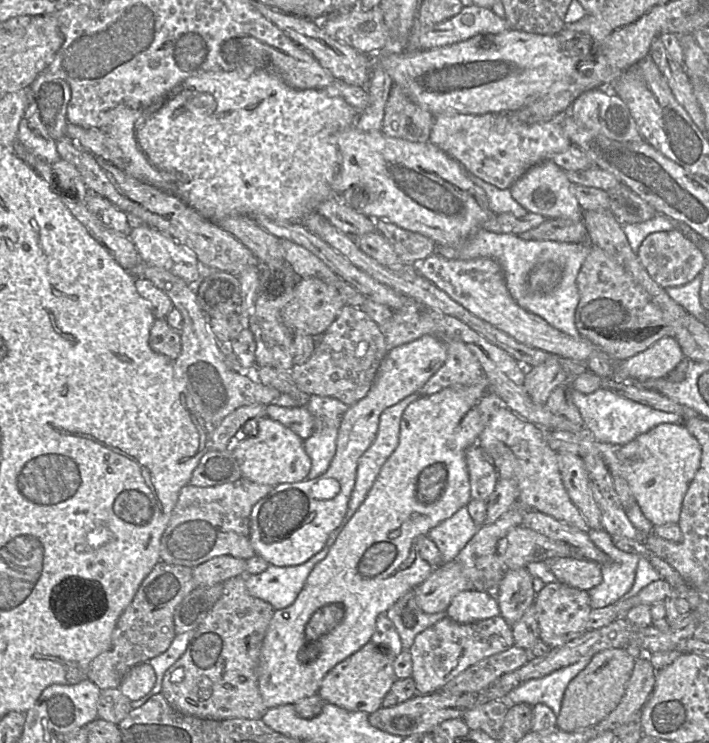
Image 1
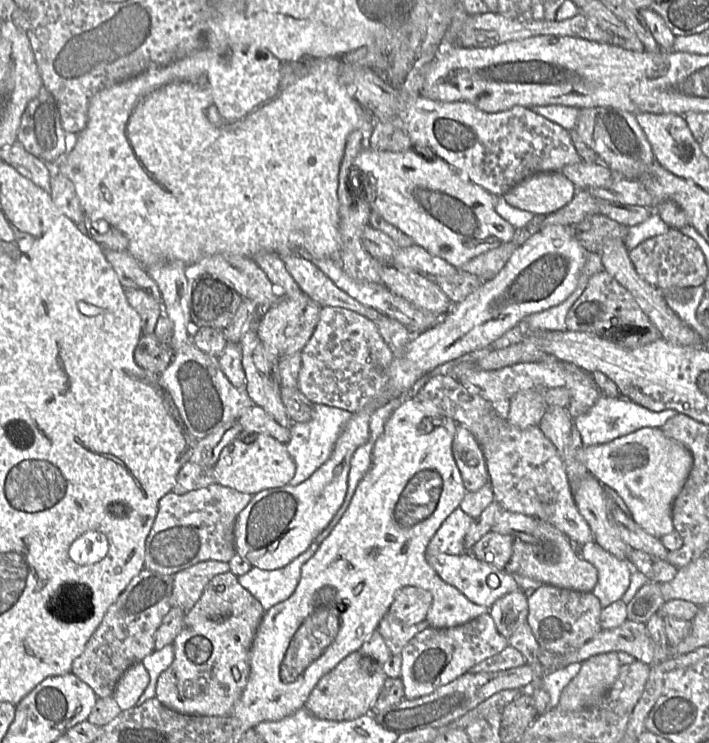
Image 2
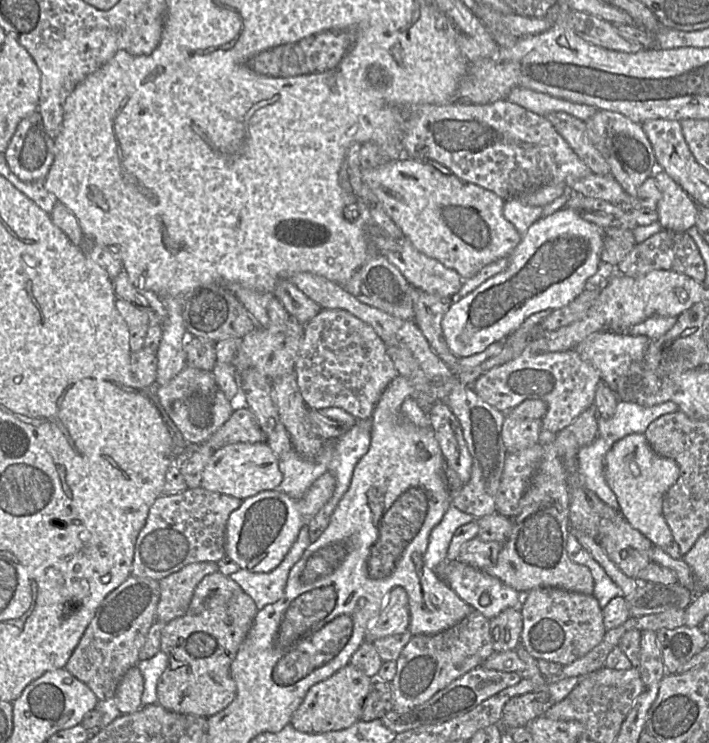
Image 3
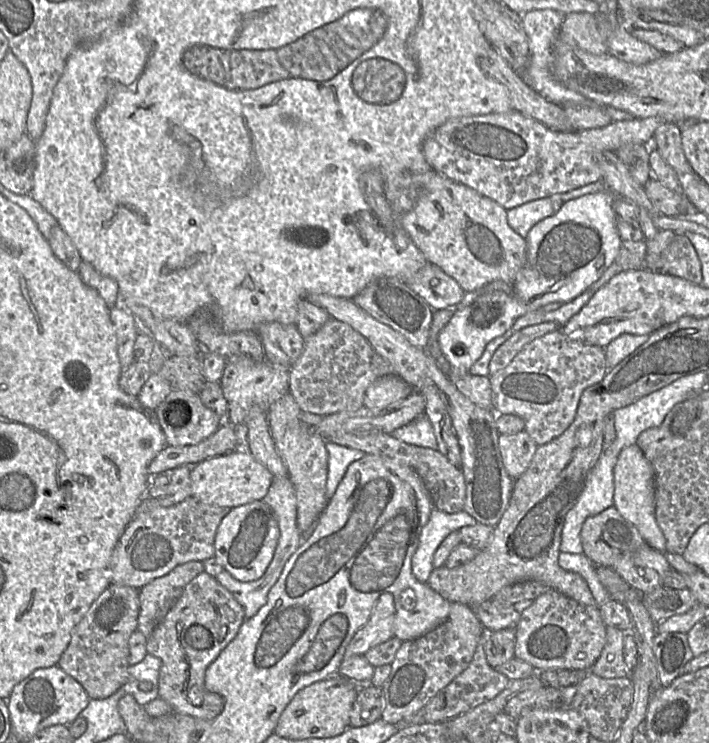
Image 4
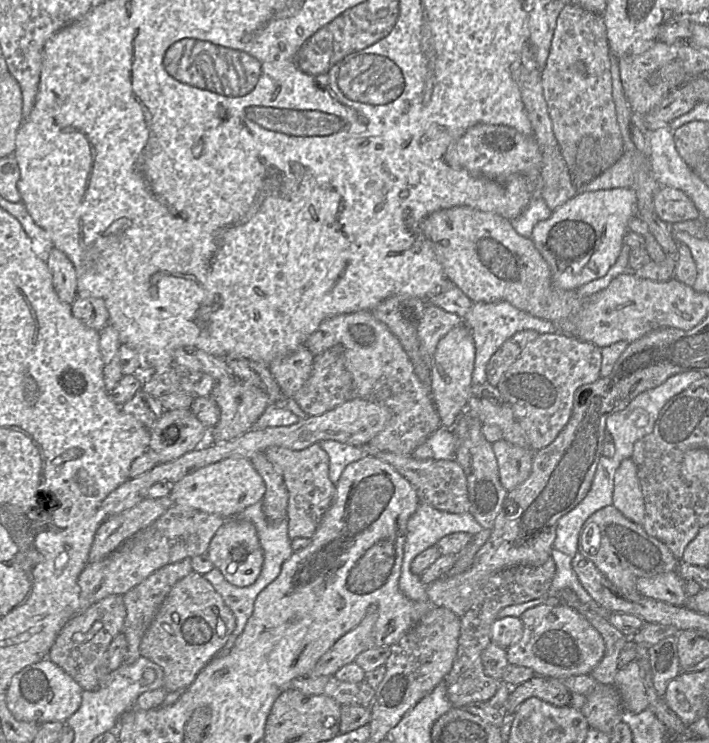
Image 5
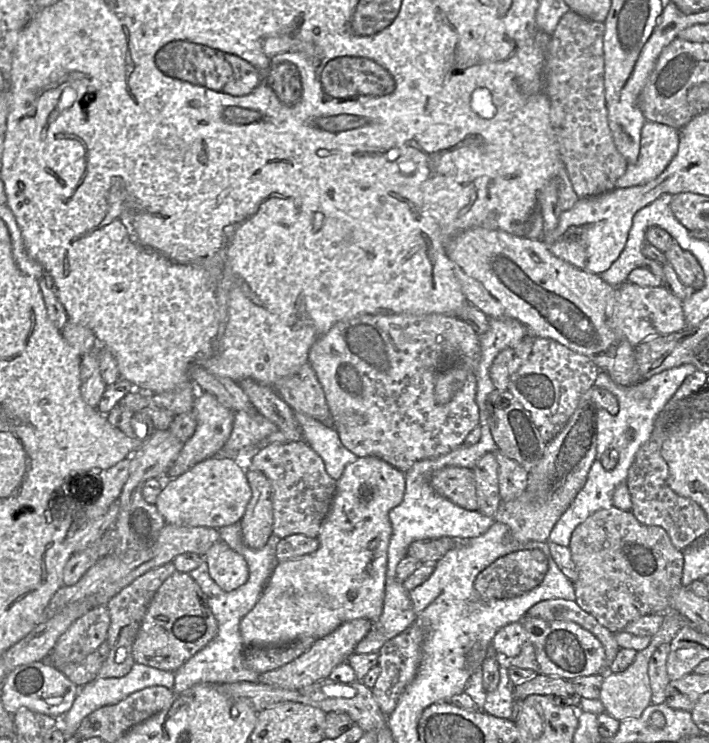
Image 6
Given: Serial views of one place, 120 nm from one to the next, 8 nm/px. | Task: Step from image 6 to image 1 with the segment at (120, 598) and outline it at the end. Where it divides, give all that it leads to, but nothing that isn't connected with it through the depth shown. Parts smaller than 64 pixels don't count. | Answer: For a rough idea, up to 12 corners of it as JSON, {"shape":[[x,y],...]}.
{"shape":[[222,555],[192,568],[196,587],[244,576],[246,560]]}

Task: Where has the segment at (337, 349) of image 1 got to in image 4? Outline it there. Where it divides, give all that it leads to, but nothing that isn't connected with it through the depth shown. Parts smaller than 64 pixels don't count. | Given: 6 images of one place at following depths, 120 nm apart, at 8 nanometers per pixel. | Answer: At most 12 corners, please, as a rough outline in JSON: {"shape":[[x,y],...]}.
{"shape":[[329,318],[304,339],[289,392],[301,411],[356,411],[374,349]]}

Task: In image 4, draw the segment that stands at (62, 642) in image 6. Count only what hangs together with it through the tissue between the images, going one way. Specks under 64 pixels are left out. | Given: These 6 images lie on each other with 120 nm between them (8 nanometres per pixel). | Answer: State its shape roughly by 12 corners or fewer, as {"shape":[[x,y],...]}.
{"shape":[[111,584],[58,666],[90,699],[129,681],[139,589]]}

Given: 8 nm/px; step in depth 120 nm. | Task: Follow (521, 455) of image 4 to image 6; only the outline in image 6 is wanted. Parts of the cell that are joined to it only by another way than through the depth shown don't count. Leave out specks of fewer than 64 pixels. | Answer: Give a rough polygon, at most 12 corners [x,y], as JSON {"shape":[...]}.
{"shape":[[498,449],[501,501],[518,497],[527,486],[528,472]]}

